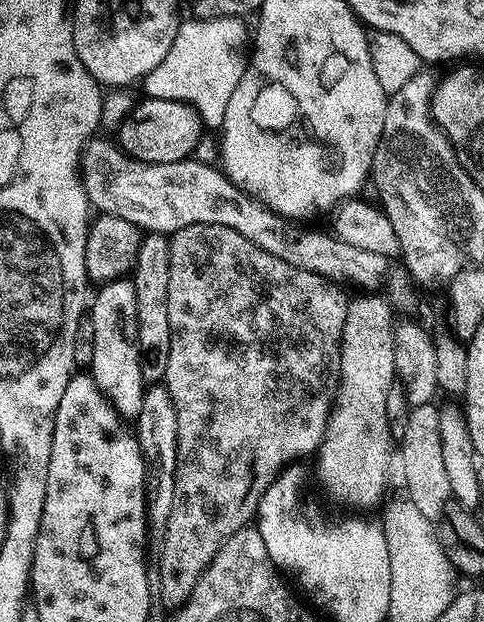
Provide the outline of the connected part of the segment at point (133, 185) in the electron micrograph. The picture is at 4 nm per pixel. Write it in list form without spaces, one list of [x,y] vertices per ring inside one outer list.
[[[92,139],[85,144],[80,155],[80,181],[88,196],[89,206],[100,213],[118,215],[122,219],[130,219],[148,233],[171,235],[182,227],[191,225],[221,225],[236,229],[238,235],[246,235],[250,243],[262,247],[262,251],[270,251],[270,255],[278,255],[278,259],[286,259],[294,267],[302,267],[302,271],[314,271],[314,275],[330,277],[337,283],[353,281],[361,285],[364,291],[380,291],[392,273],[393,262],[386,255],[377,255],[375,251],[361,251],[358,247],[350,247],[350,243],[341,241],[331,232],[319,233],[312,229],[309,233],[299,233],[291,229],[289,222],[273,209],[267,209],[262,202],[255,201],[249,193],[243,193],[237,185],[224,176],[215,164],[207,165],[204,161],[189,159],[178,163],[146,163],[125,153],[115,140],[96,141]]]

